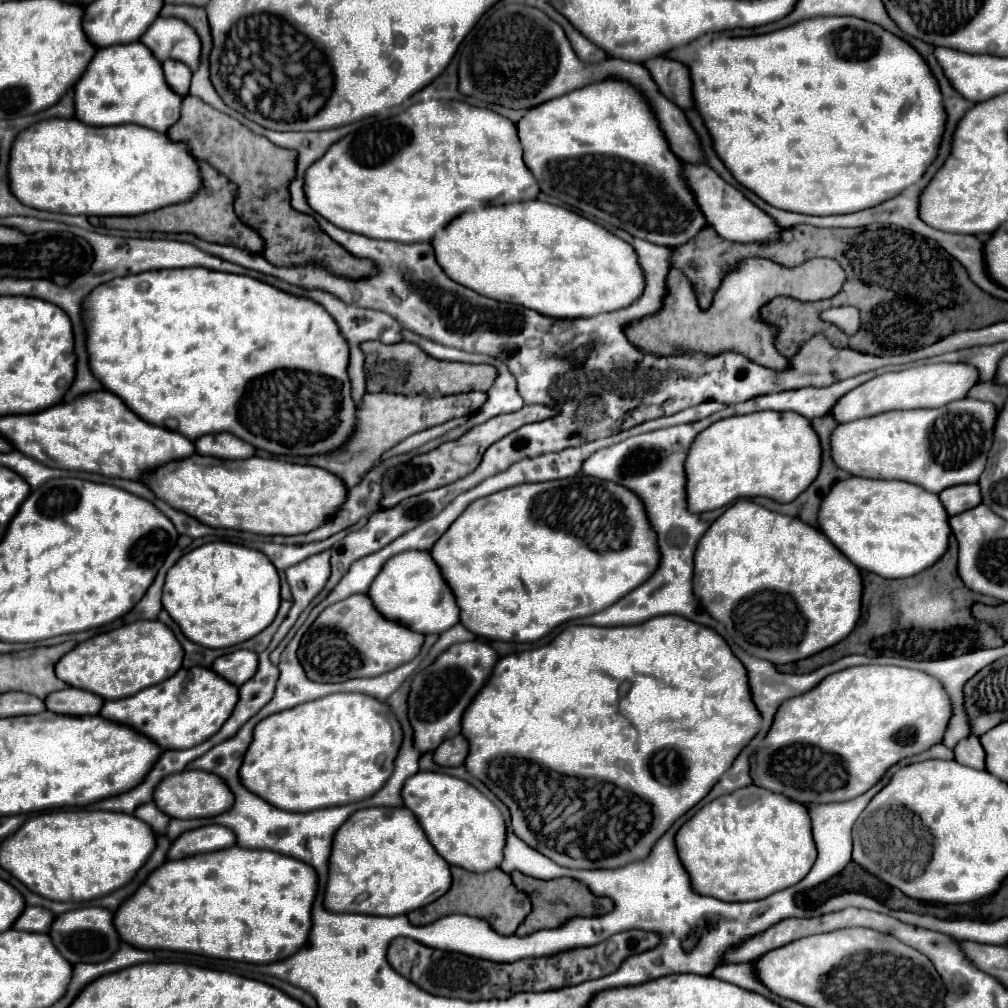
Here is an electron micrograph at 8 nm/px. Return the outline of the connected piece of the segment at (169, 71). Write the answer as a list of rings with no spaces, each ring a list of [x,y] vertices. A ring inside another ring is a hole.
[[[168,59],[162,63],[164,67],[164,75],[166,75],[166,81],[168,85],[180,93],[180,95],[188,95],[188,83],[192,79],[192,71],[180,63],[180,61],[174,61],[174,59]]]

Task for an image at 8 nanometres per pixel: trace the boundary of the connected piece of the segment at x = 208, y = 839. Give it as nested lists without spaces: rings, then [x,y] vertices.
[[[206,825],[194,831],[182,833],[170,847],[168,859],[184,859],[188,855],[208,853],[208,851],[220,851],[224,847],[234,847],[236,835],[228,831],[228,827],[220,825]]]

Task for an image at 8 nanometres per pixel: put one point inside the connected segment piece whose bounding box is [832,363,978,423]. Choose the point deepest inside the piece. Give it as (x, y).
(935, 385)

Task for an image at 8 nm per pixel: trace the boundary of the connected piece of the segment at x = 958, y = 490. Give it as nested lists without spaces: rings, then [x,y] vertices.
[[[956,485],[956,487],[948,487],[946,491],[940,493],[940,499],[948,511],[948,515],[958,515],[964,513],[976,505],[982,503],[982,495],[980,495],[980,487],[974,485]]]

